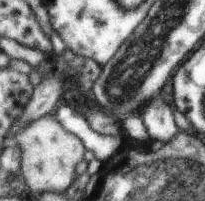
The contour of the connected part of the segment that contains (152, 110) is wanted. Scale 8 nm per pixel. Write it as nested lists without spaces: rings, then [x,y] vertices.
[[[160,98],[155,99],[142,112],[141,121],[150,140],[168,142],[180,131],[173,119],[173,114]]]

